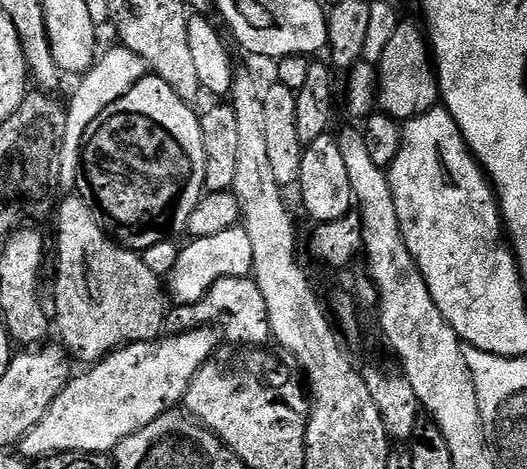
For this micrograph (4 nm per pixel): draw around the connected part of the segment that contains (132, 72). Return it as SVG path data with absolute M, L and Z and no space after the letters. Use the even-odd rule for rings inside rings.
M114 46L107 53L100 55L95 64L89 71L82 73L79 85L75 88L75 93L71 96L69 103L69 116L72 121L79 120L79 128L83 133L79 133L75 126L68 127L65 138L63 139L63 149L61 150L61 174L59 175L59 186L63 190L71 190L76 187L77 181L81 175L81 145L84 143L84 134L90 133L91 123L117 98L121 98L137 82L141 82L143 77L148 75L149 69L146 62L133 50L122 46Z

